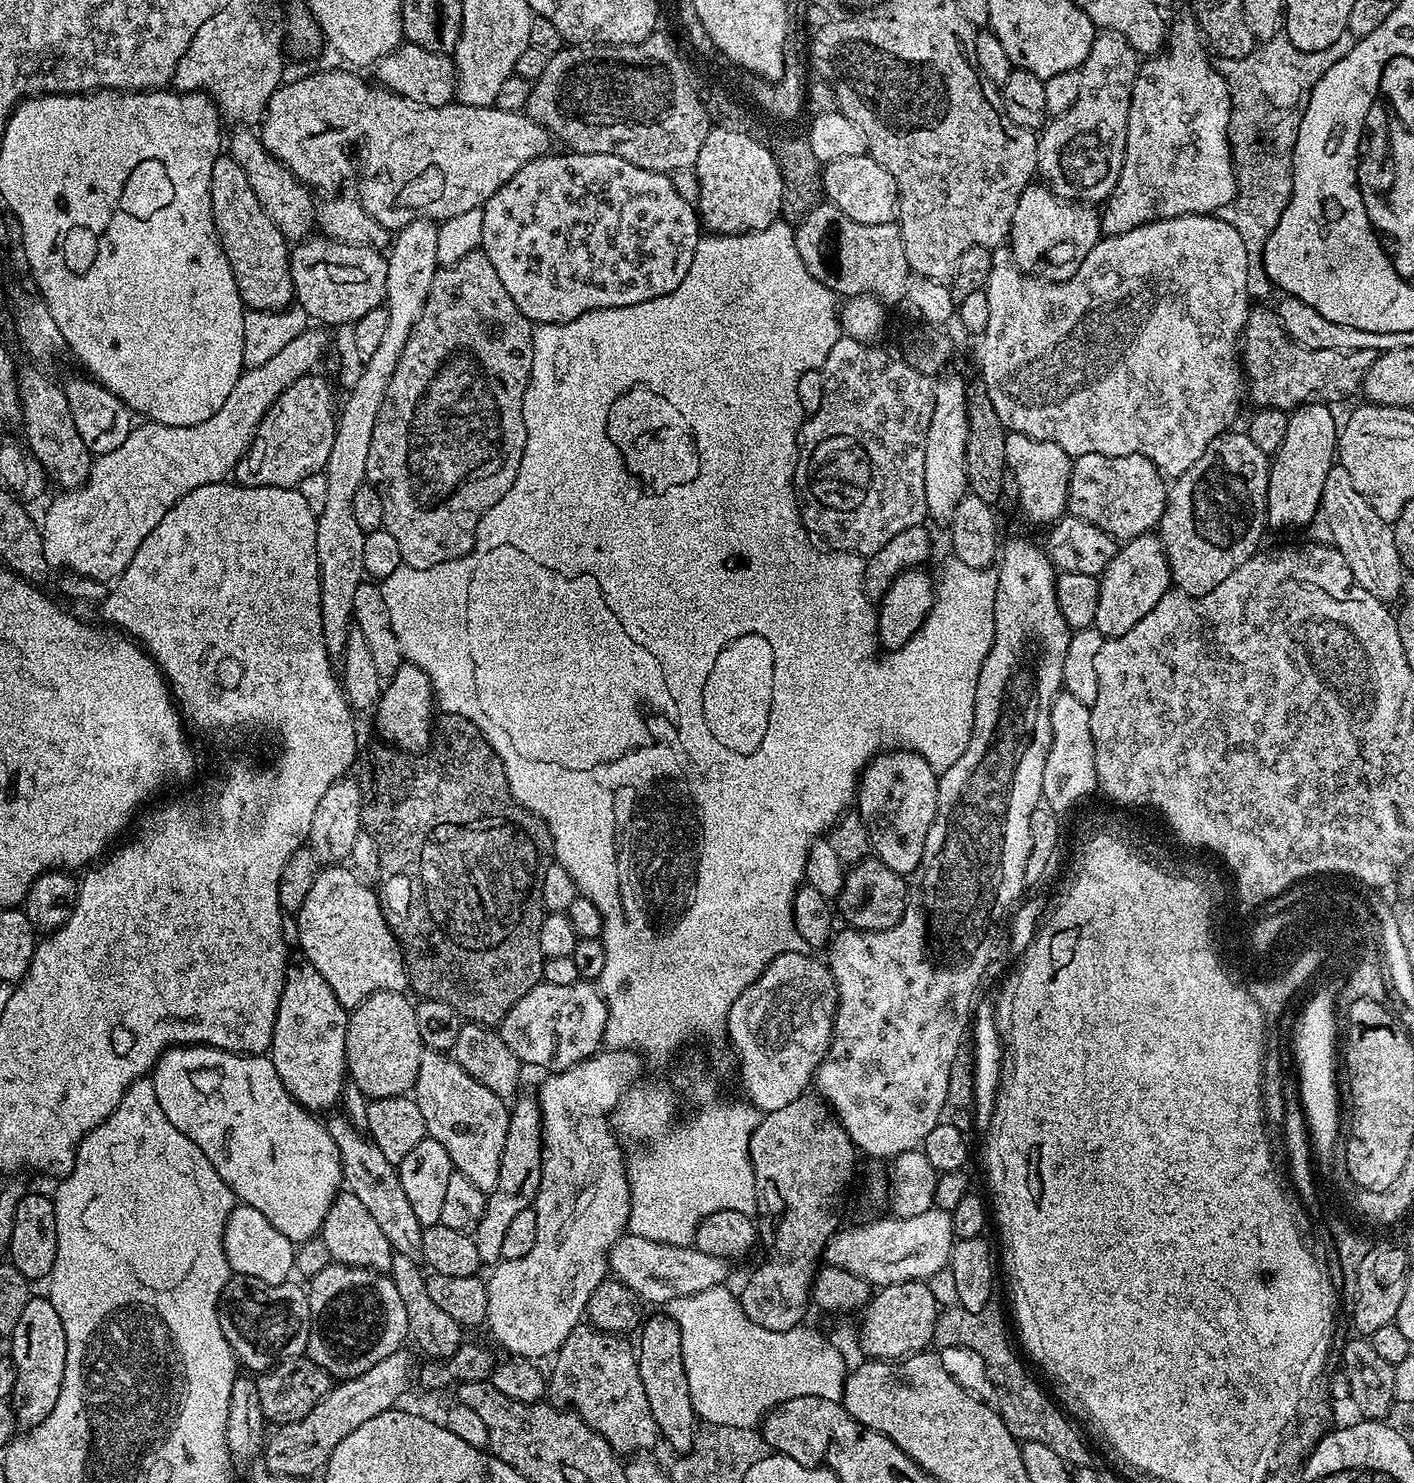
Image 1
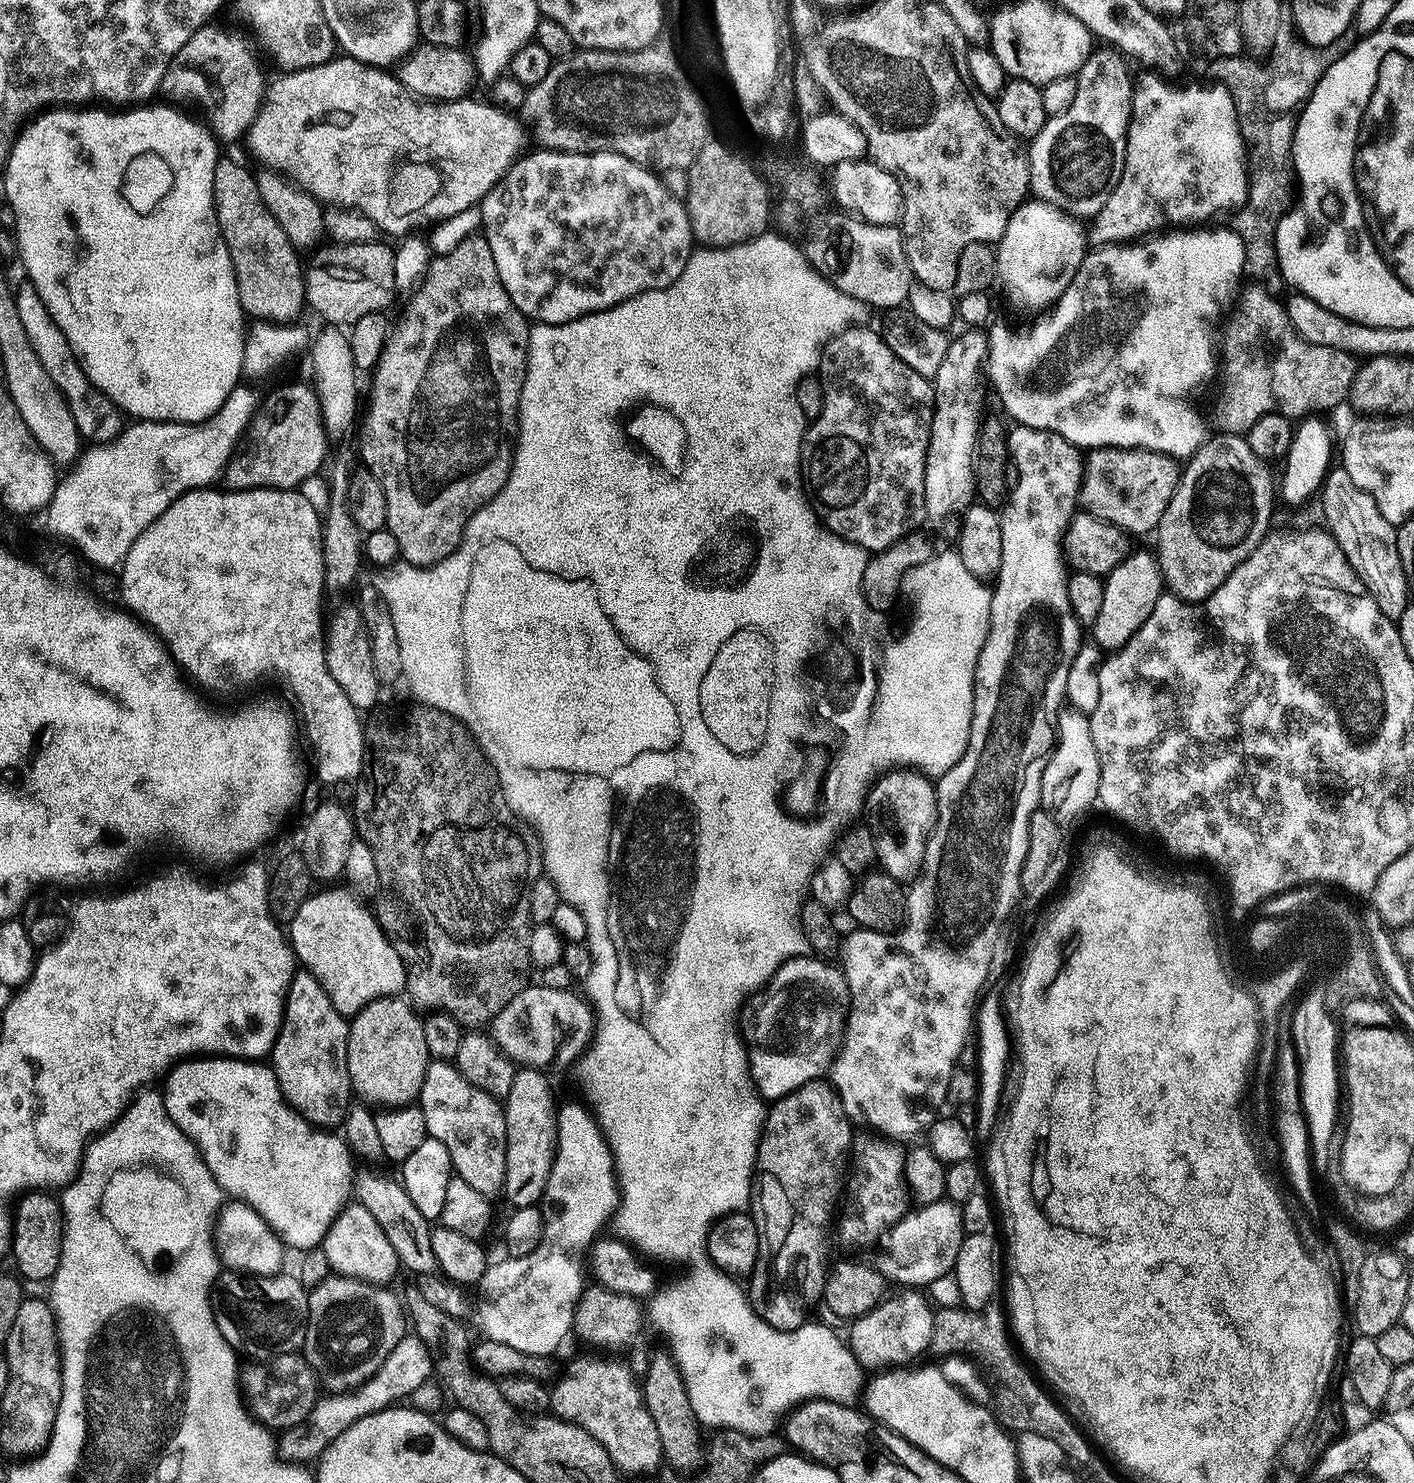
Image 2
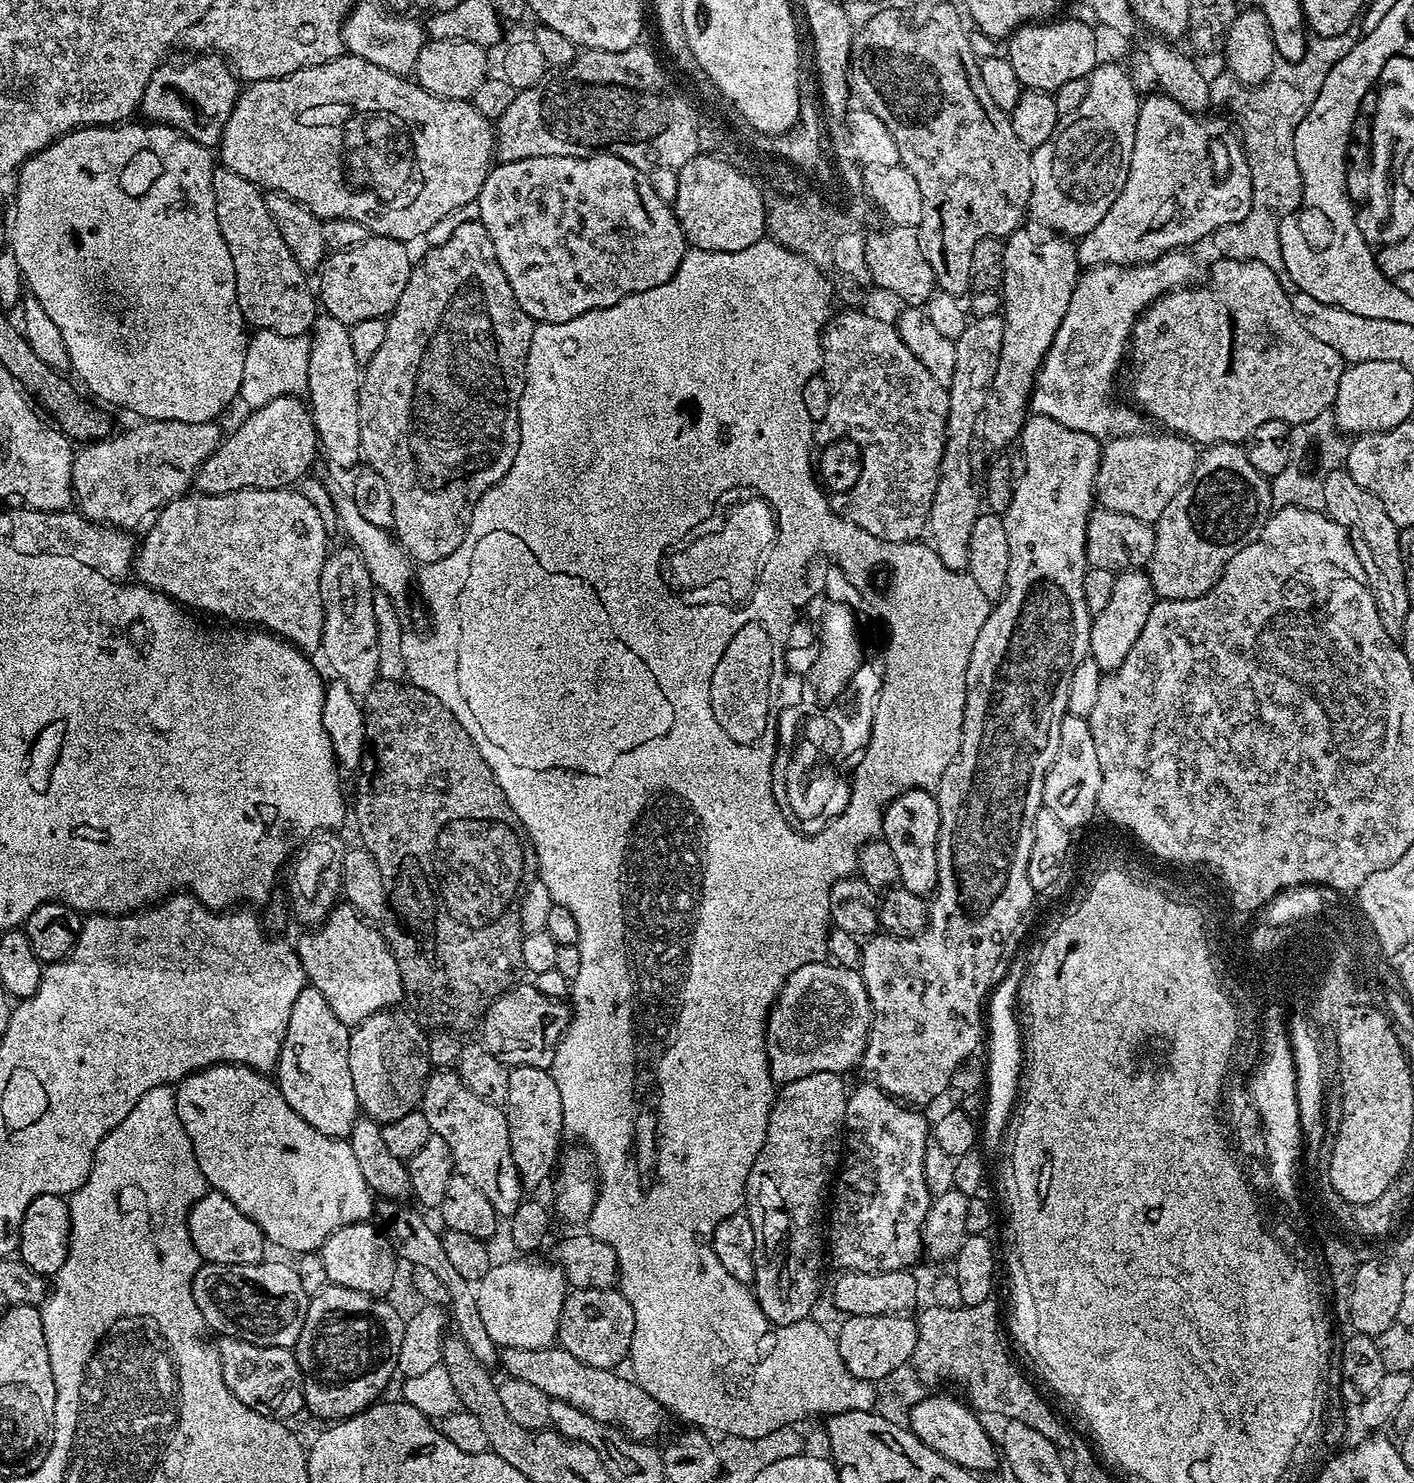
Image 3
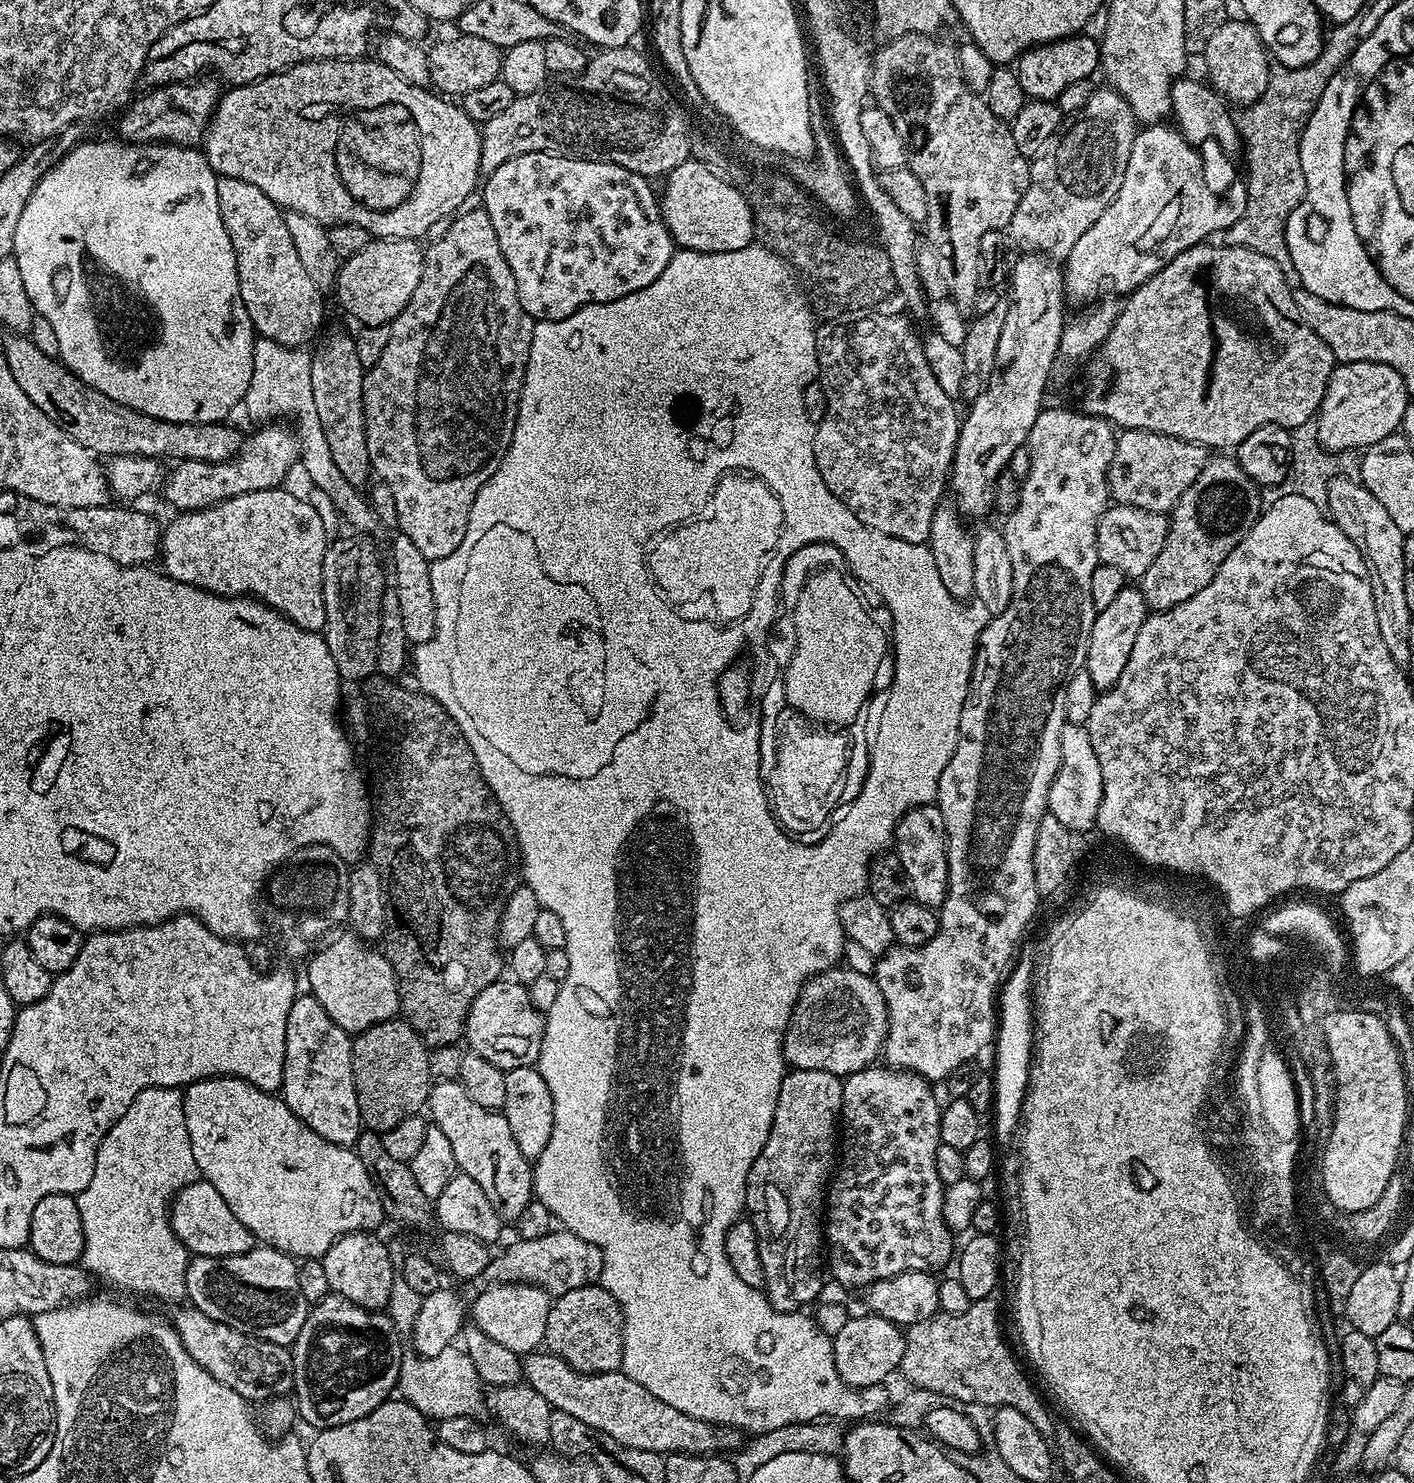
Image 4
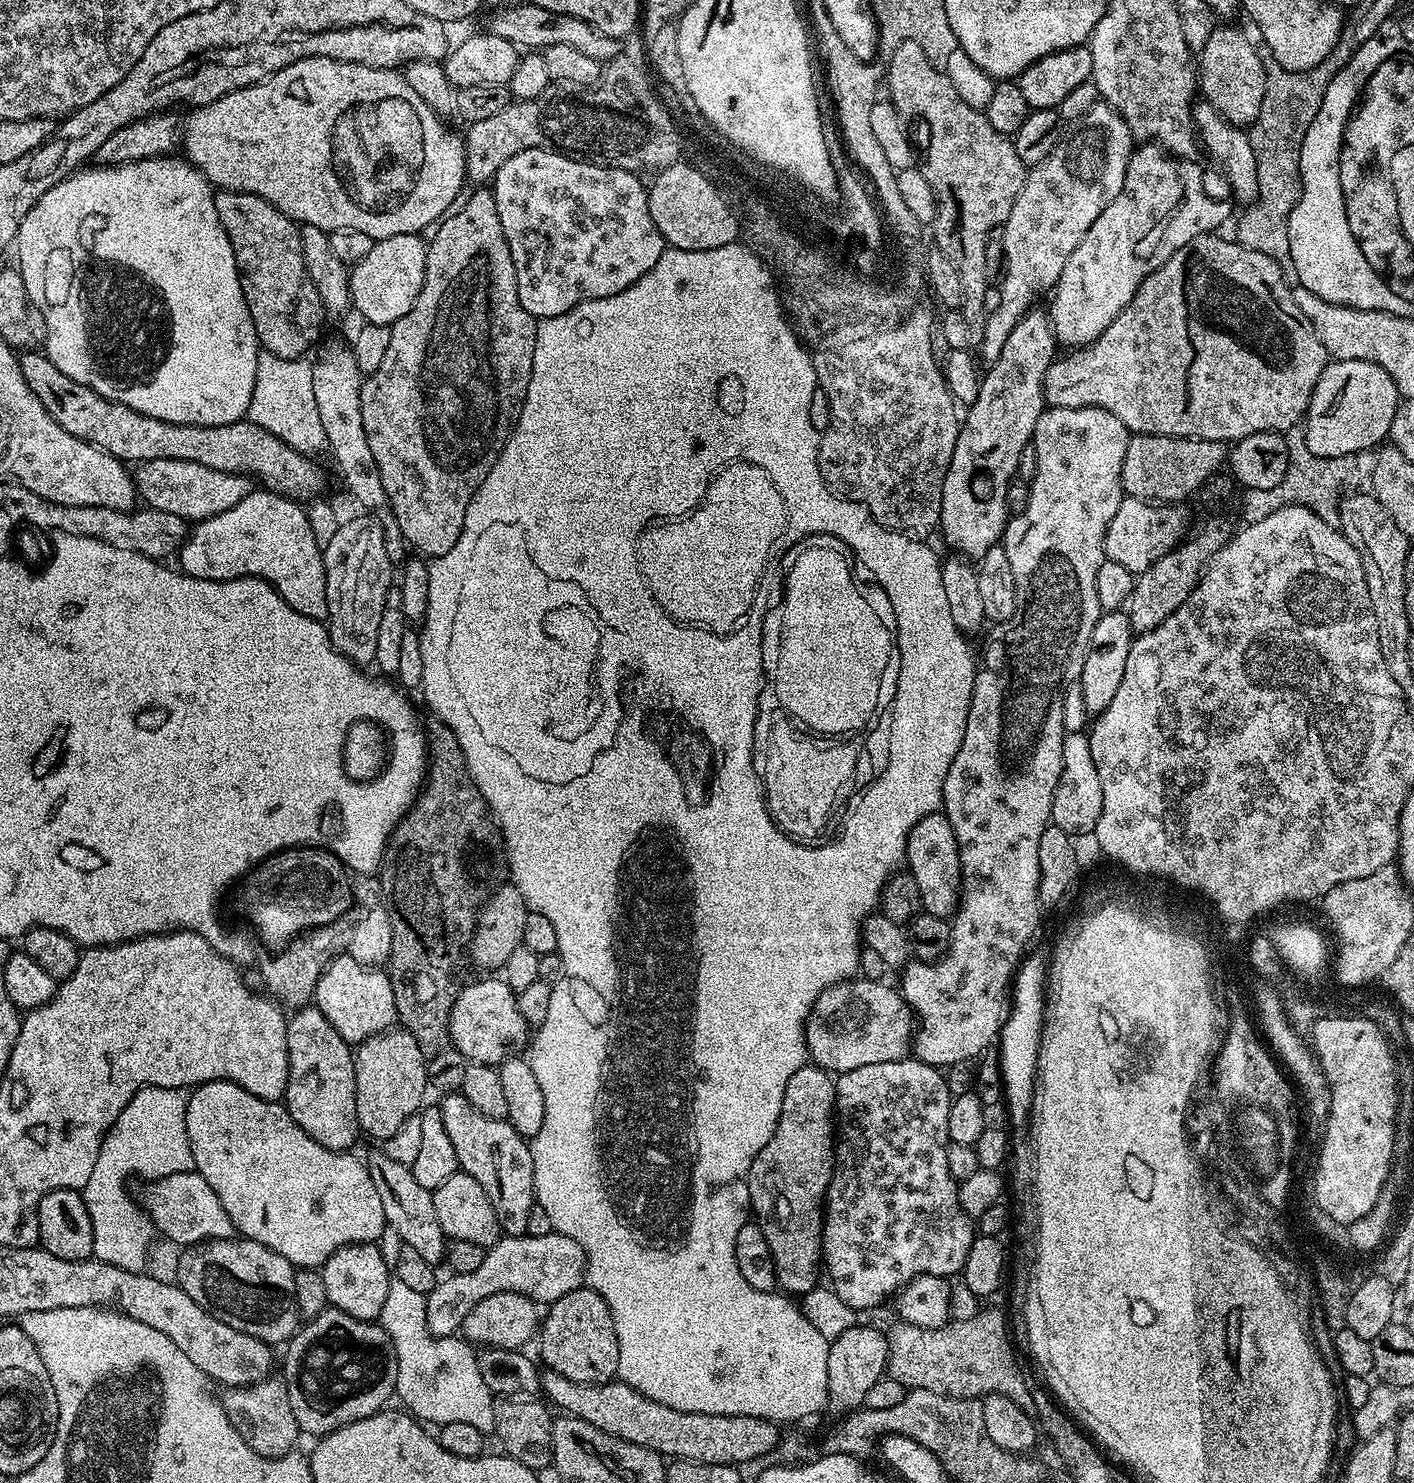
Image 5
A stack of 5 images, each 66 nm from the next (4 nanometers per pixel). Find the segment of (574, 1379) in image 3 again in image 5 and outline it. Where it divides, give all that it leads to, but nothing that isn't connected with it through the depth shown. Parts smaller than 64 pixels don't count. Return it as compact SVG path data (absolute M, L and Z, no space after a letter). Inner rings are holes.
M545 1369L541 1373L541 1391L554 1406L556 1404L562 1408L561 1411L588 1421L612 1436L654 1450L665 1458L693 1460L699 1464L742 1466L756 1460L766 1451L766 1421L762 1418L674 1410L662 1402L651 1400L621 1380L604 1384L582 1384L571 1382L556 1371Z

